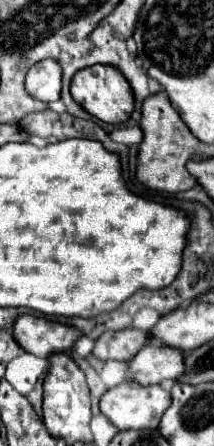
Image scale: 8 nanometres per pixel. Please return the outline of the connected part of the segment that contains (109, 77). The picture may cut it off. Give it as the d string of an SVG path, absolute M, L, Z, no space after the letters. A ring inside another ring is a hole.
M93 65L87 69L81 69L73 75L71 79L71 95L73 99L95 119L111 123L111 125L119 125L129 121L131 113L133 113L133 97L131 97L131 87L127 83L127 79L109 65Z

